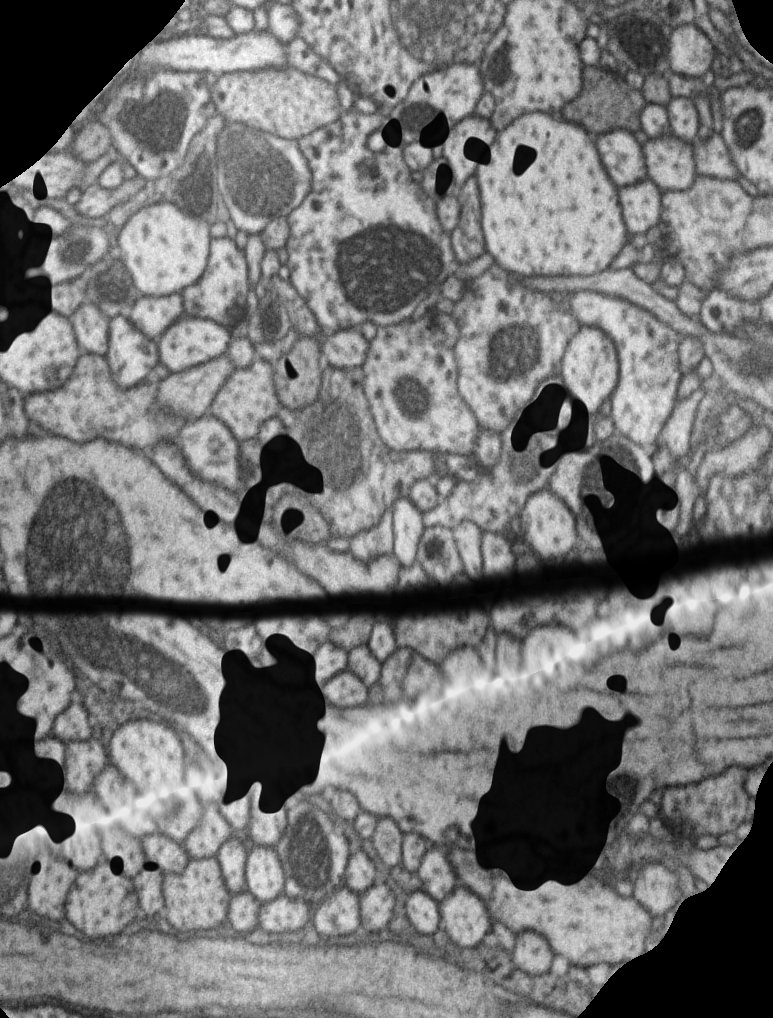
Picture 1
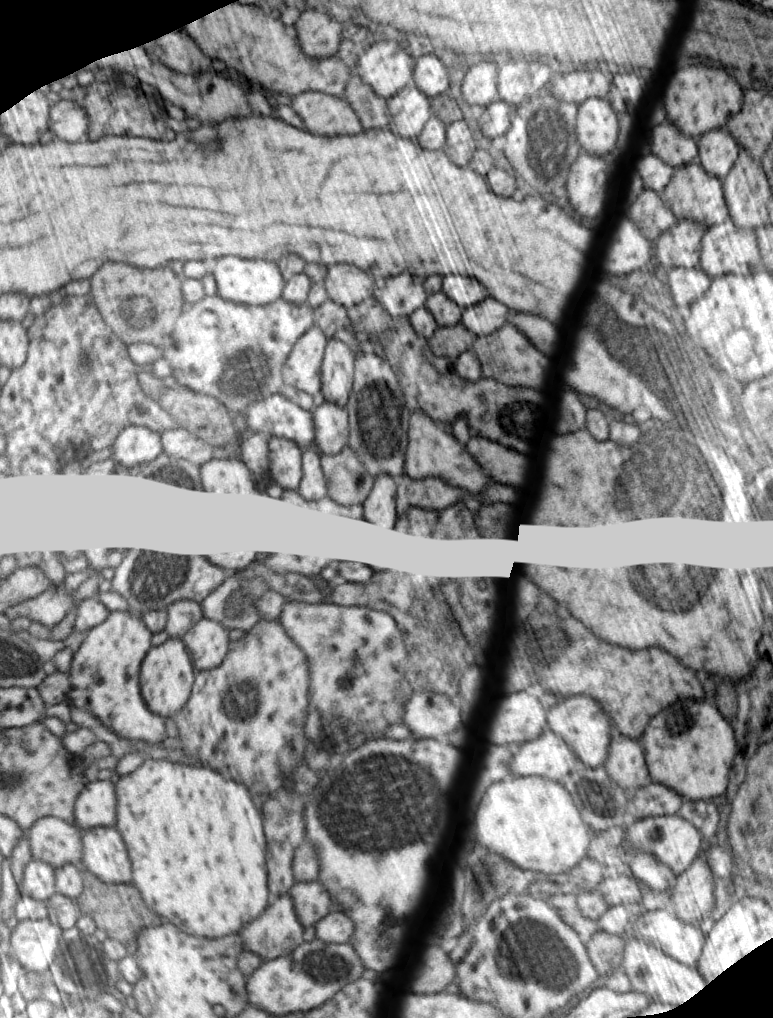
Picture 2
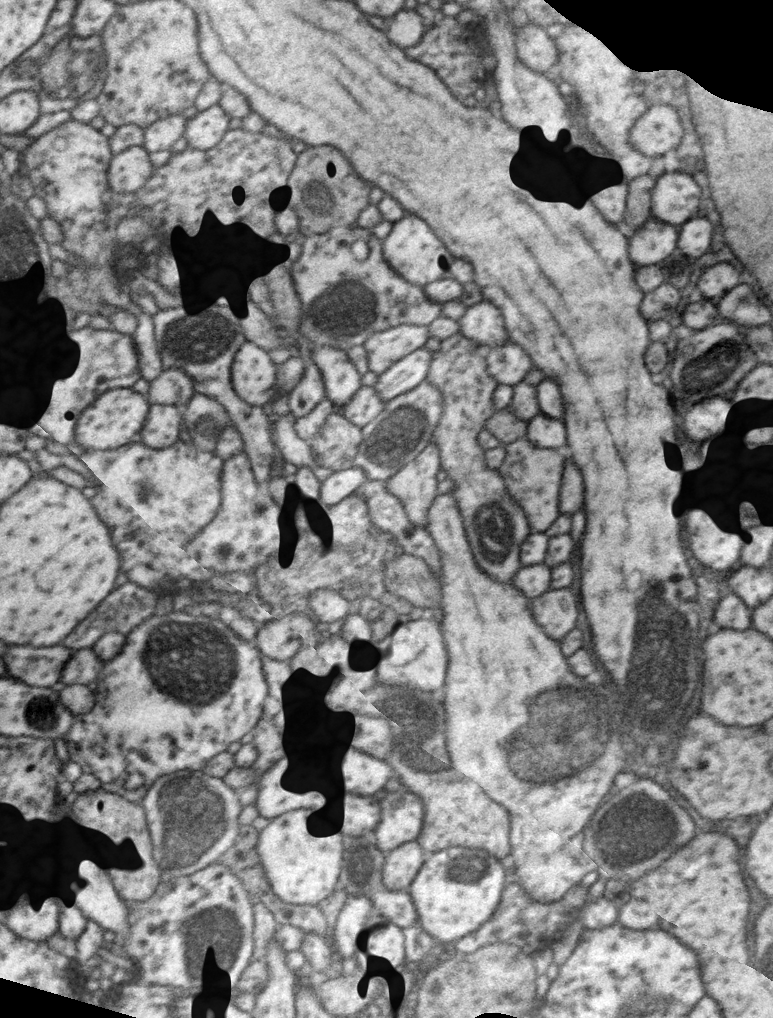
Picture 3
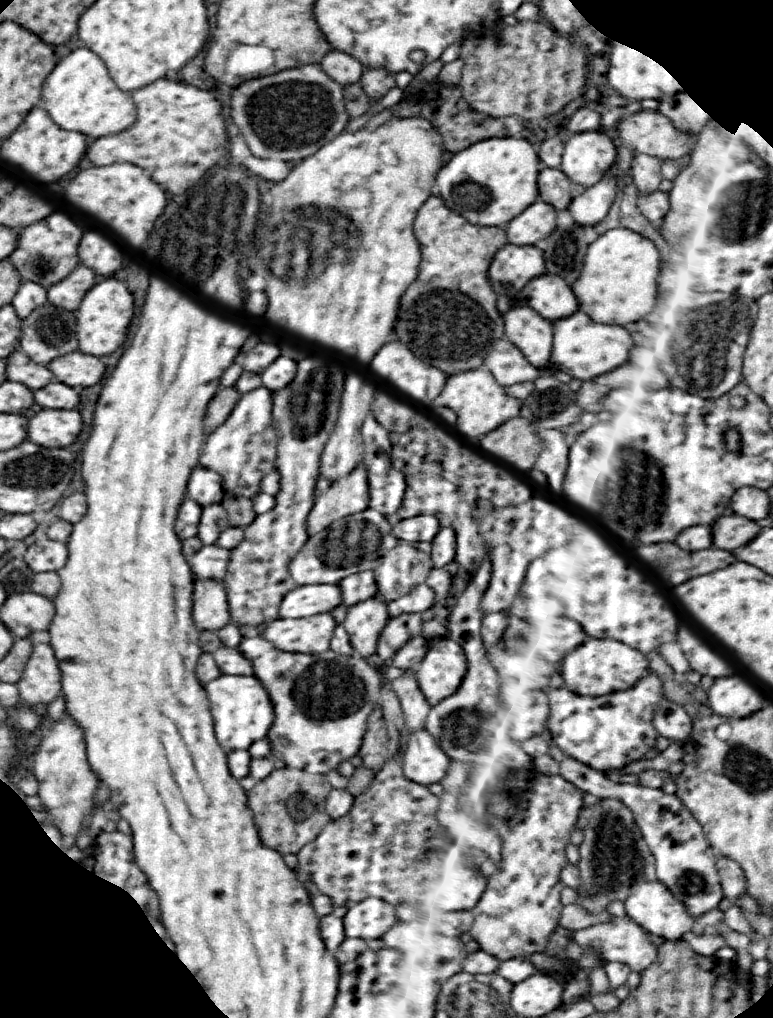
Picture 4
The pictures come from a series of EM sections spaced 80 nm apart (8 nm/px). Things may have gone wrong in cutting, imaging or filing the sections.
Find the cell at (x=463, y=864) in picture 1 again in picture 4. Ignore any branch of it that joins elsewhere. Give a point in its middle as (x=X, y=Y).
(x=8, y=670)

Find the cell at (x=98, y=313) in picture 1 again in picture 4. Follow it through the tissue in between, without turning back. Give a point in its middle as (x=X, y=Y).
(x=536, y=221)

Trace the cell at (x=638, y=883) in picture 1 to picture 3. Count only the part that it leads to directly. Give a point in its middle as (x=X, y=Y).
(x=536, y=48)

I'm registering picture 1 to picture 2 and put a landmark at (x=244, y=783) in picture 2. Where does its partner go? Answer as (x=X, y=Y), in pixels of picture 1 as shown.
(x=504, y=272)

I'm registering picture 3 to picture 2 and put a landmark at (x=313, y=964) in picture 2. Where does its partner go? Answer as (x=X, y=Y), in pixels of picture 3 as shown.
(x=39, y=705)

